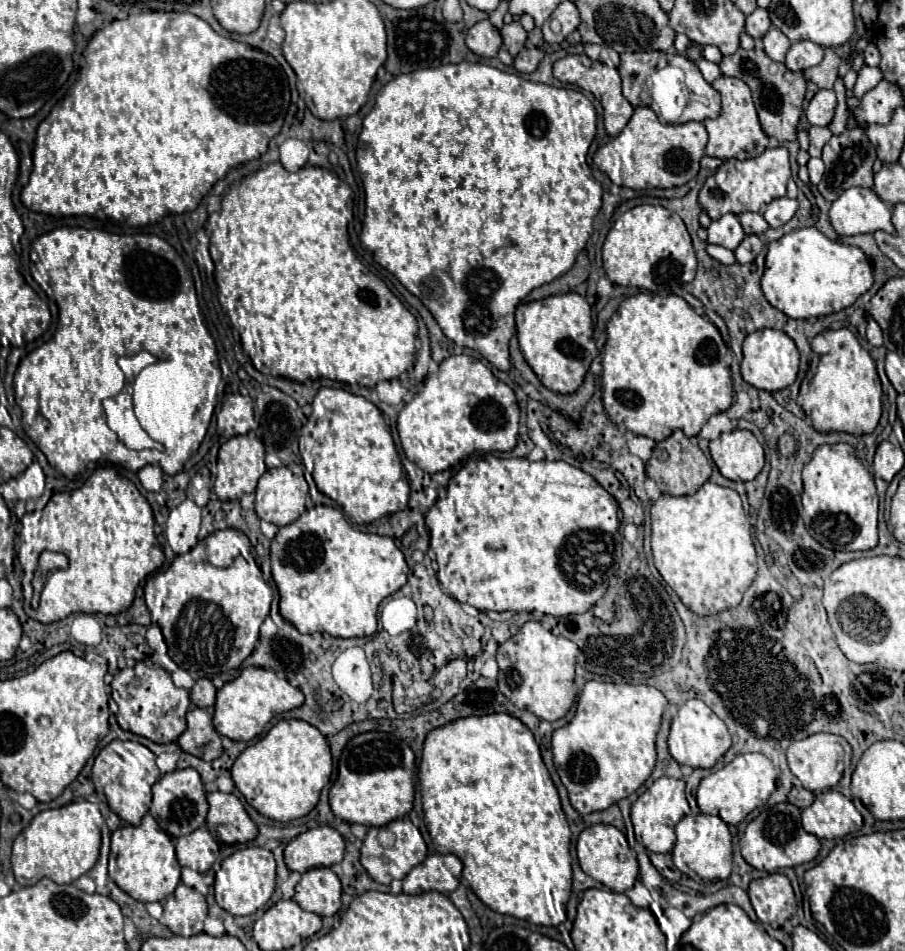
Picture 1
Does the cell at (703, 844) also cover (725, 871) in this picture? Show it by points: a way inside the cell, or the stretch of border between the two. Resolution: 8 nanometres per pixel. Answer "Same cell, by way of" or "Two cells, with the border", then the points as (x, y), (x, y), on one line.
Same cell, by way of (712, 858)

